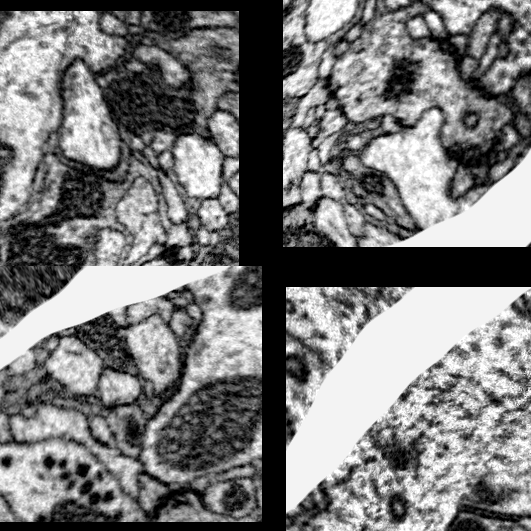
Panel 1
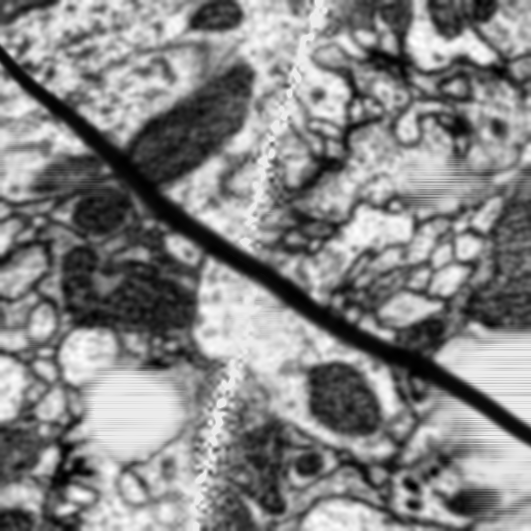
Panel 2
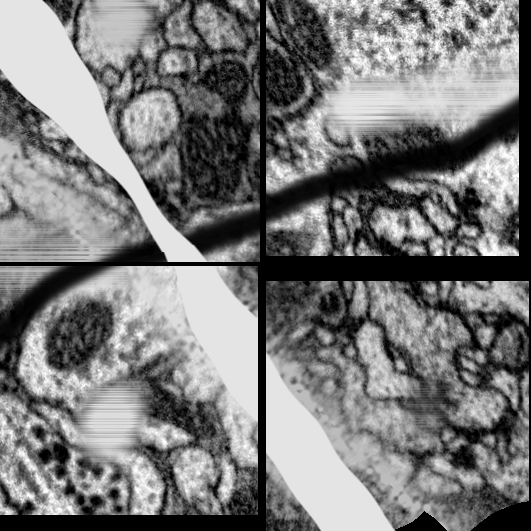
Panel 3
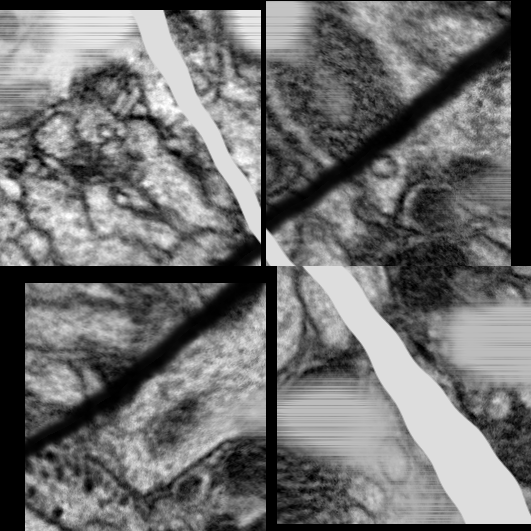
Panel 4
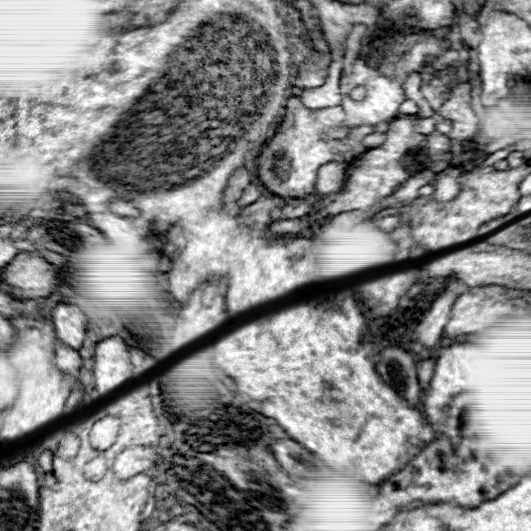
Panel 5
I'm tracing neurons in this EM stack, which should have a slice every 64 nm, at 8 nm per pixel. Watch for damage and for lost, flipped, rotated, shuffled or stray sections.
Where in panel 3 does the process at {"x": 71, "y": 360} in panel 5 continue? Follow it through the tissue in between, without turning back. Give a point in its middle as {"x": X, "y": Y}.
{"x": 152, "y": 41}

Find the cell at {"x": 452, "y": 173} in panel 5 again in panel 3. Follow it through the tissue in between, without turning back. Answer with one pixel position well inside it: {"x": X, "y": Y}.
{"x": 382, "y": 381}

